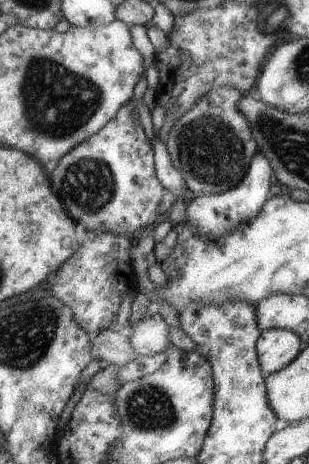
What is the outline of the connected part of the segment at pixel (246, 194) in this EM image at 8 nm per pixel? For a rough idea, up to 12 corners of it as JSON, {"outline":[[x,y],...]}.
{"outline":[[258,150],[246,177],[186,202],[186,220],[222,236],[270,199],[273,163]]}

